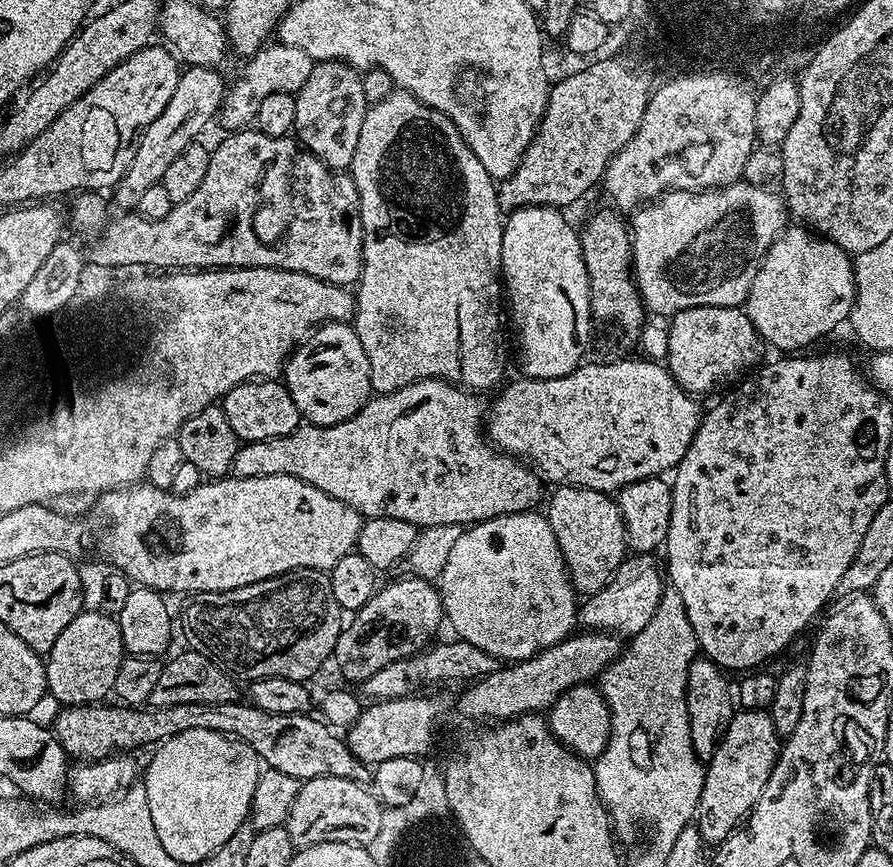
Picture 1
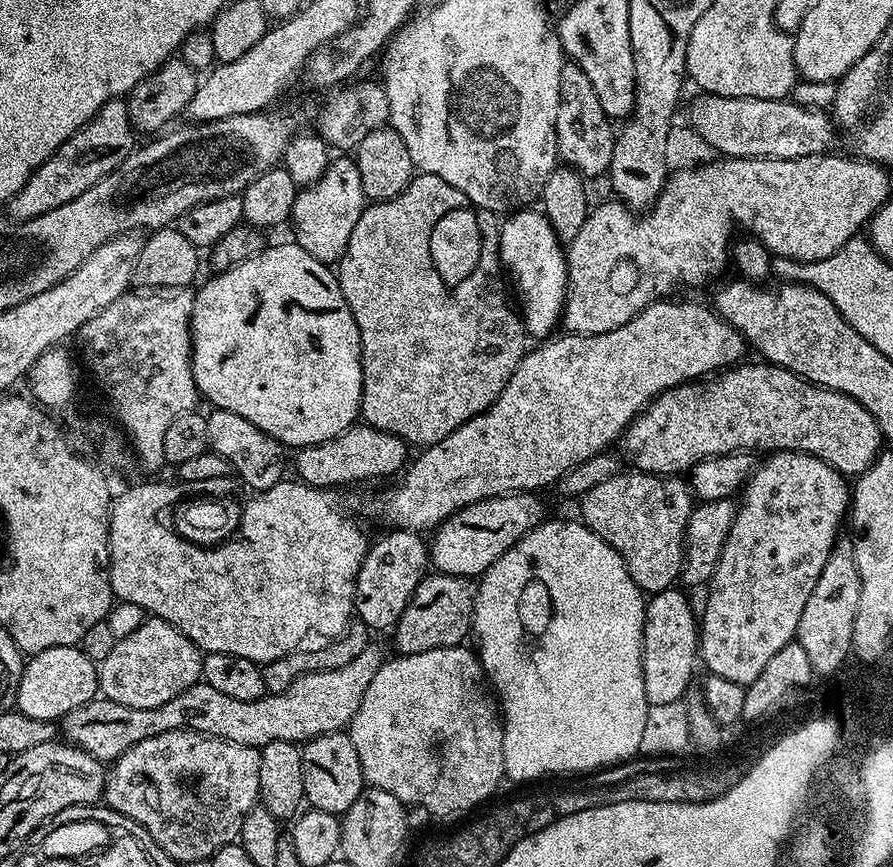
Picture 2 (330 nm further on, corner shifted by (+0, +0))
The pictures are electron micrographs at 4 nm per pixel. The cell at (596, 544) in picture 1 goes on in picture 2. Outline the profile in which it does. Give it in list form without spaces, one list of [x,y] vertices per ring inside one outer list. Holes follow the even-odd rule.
[[[624,470],[614,478],[606,478],[599,486],[594,486],[585,496],[579,497],[579,519],[598,538],[610,542],[614,550],[626,562],[630,578],[645,594],[655,594],[673,587],[680,580],[680,571],[684,569],[684,531],[690,522],[694,509],[694,497],[687,479],[675,476],[656,476],[652,472]]]

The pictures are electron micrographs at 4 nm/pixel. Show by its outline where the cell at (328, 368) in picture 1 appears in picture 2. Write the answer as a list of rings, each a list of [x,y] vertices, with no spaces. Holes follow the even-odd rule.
[[[295,242],[276,244],[273,248],[263,250],[243,260],[224,272],[216,272],[213,280],[208,280],[195,293],[192,302],[192,373],[196,383],[197,393],[209,400],[212,408],[230,410],[230,414],[242,414],[246,422],[254,422],[258,430],[274,437],[278,443],[292,450],[299,450],[306,446],[314,446],[318,442],[326,442],[347,428],[357,423],[360,416],[360,399],[364,393],[364,379],[362,378],[362,362],[360,361],[360,331],[358,322],[354,322],[354,314],[350,314],[350,306],[340,289],[337,273],[329,265],[318,262],[302,246]]]

